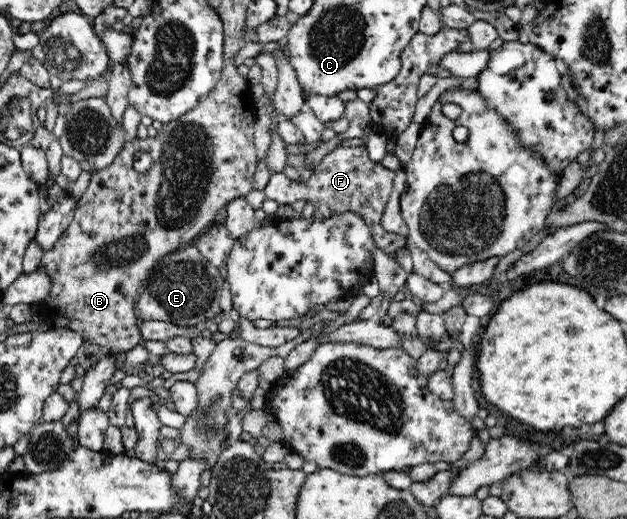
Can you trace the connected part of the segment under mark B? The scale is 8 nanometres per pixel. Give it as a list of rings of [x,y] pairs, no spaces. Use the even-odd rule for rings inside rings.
[[[226,63],[222,69],[220,82],[215,85],[215,88],[208,94],[202,97],[199,104],[189,110],[175,120],[164,123],[161,130],[157,130],[154,137],[140,138],[133,136],[128,138],[123,145],[120,153],[114,158],[114,161],[103,170],[98,170],[91,173],[89,184],[86,191],[81,195],[81,198],[76,202],[76,208],[73,210],[73,220],[67,227],[67,230],[62,234],[62,237],[49,249],[44,252],[40,264],[46,266],[46,271],[50,276],[52,285],[48,297],[44,302],[35,303],[38,305],[40,314],[44,317],[44,322],[49,322],[53,327],[65,327],[81,334],[84,340],[95,342],[99,346],[112,350],[112,352],[126,352],[131,350],[142,342],[141,331],[139,324],[141,319],[137,316],[135,304],[137,302],[137,289],[142,287],[142,283],[149,279],[151,271],[156,262],[166,254],[172,253],[182,246],[192,244],[196,238],[205,232],[214,223],[215,216],[221,208],[225,208],[229,202],[239,197],[244,197],[253,190],[253,174],[257,168],[257,153],[253,140],[253,125],[255,124],[255,102],[250,89],[251,84],[248,78],[242,76],[238,72],[237,66]],[[137,151],[145,151],[151,155],[153,166],[151,170],[144,173],[139,173],[133,169],[133,154]]]

